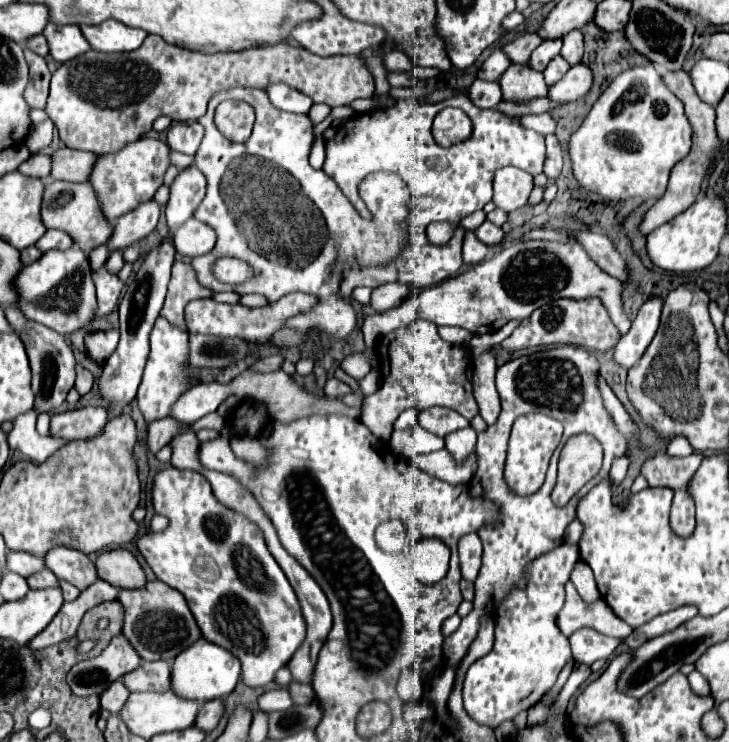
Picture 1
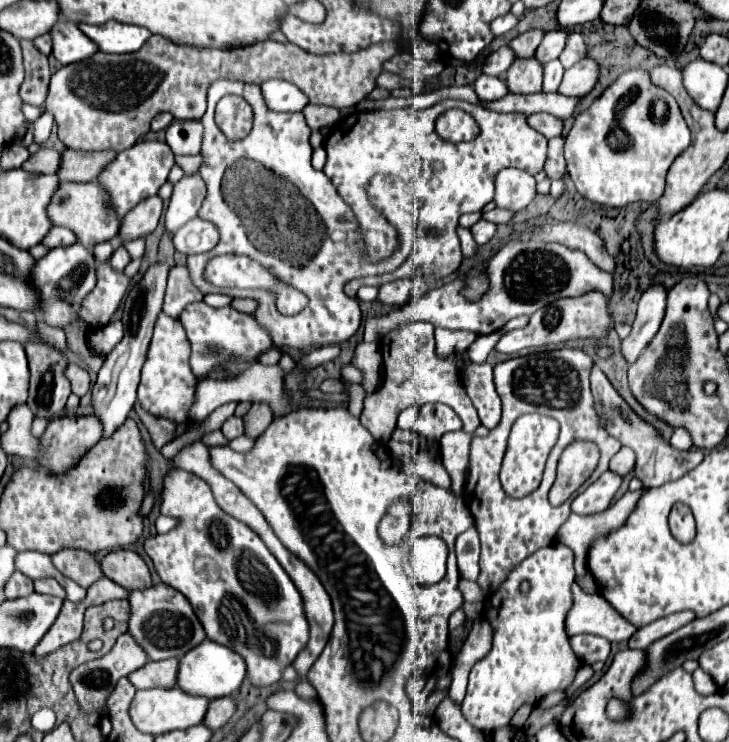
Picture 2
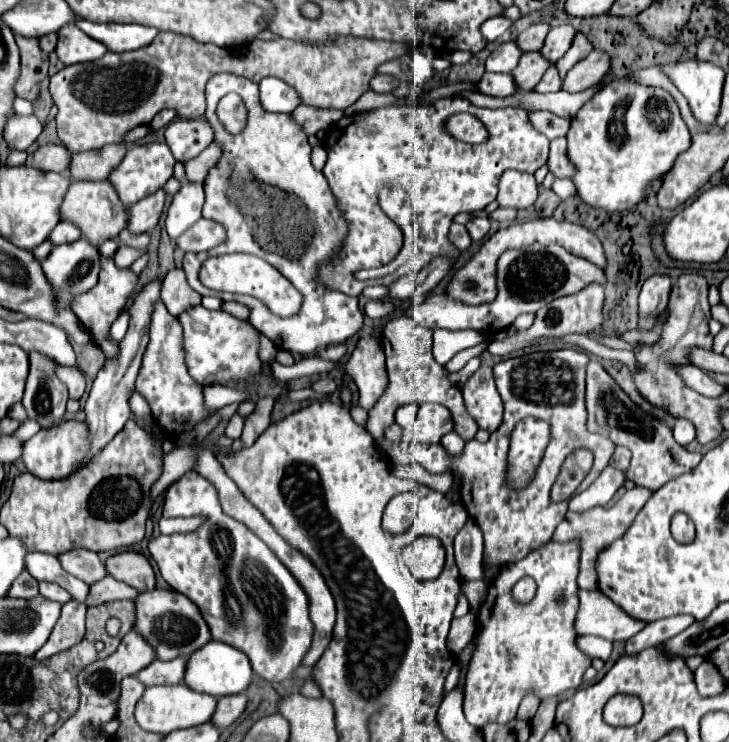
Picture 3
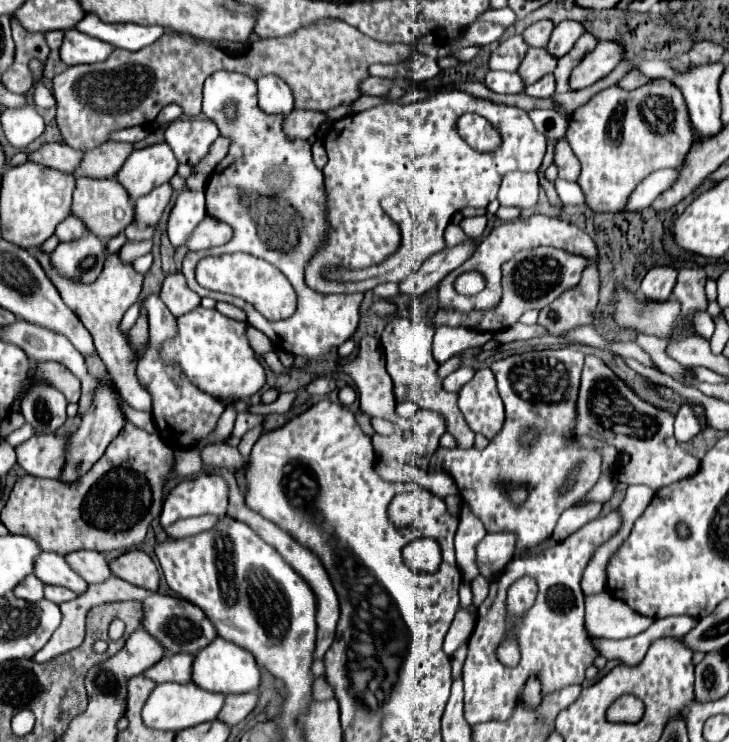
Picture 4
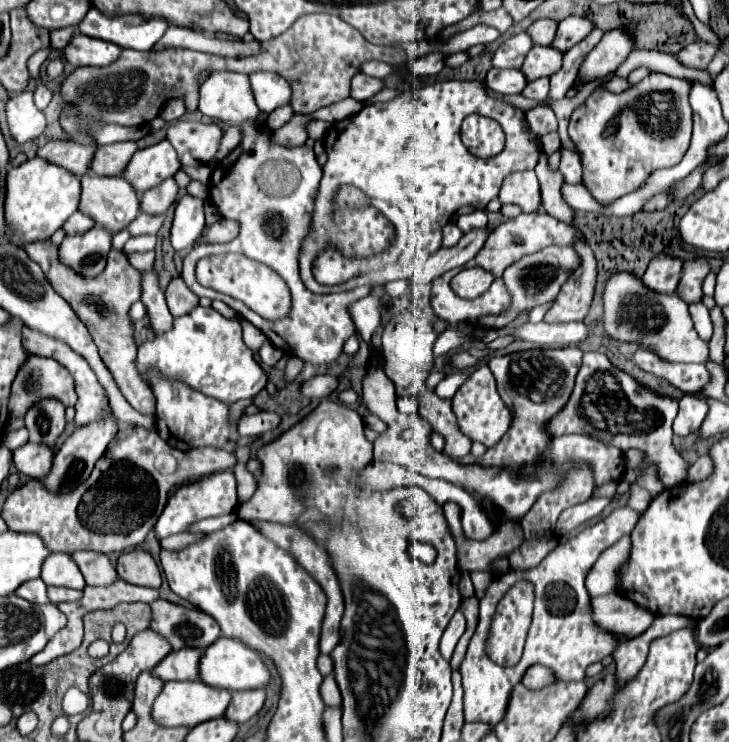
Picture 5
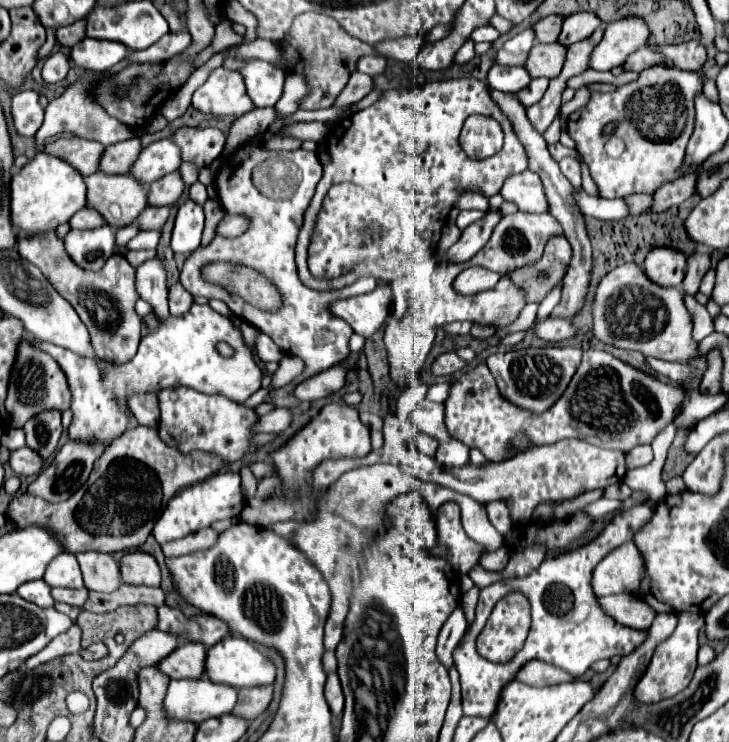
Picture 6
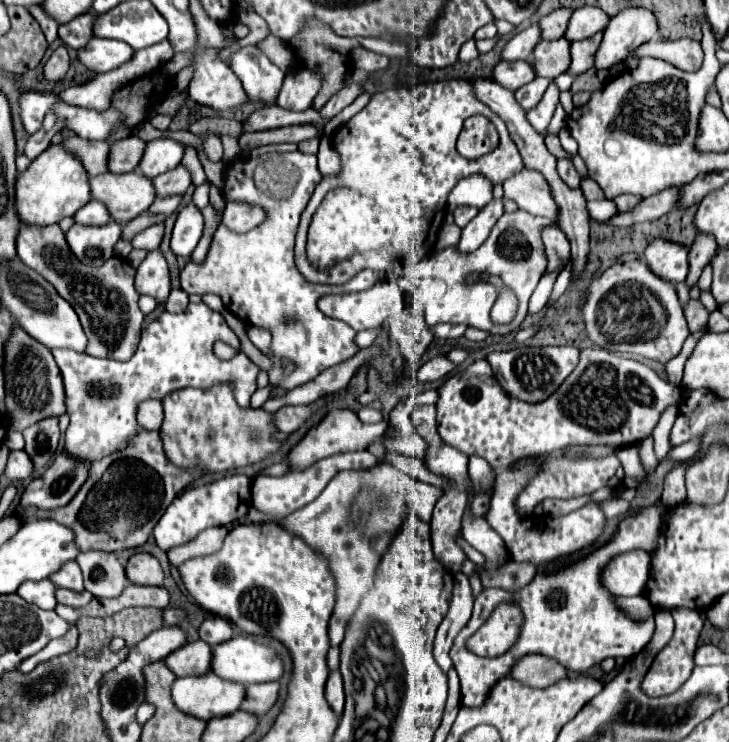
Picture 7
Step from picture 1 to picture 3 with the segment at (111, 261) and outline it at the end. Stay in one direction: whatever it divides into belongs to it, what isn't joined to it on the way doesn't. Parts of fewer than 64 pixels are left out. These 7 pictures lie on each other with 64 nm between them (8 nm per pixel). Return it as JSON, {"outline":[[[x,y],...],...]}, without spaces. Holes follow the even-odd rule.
{"outline":[[[120,246],[114,254],[114,262],[118,268],[128,268],[136,258],[140,256],[140,250],[136,248],[128,248],[128,246]]]}

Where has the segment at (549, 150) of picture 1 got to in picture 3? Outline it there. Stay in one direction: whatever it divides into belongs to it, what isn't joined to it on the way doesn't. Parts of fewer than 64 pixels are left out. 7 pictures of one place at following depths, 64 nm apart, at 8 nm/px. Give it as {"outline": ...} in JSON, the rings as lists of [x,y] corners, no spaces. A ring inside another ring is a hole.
{"outline":[[[556,138],[550,142],[548,170],[556,178],[572,178],[572,162],[566,156],[566,138]]]}

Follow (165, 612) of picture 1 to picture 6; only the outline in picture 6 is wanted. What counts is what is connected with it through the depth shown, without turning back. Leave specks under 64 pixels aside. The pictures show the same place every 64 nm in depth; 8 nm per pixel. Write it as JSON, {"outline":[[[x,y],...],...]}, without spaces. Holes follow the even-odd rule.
{"outline":[[[166,604],[158,606],[158,626],[156,628],[162,632],[170,632],[188,642],[200,642],[206,648],[230,636],[228,628],[218,618],[208,616],[208,614],[196,614],[192,618],[186,618],[182,610],[170,608]]]}

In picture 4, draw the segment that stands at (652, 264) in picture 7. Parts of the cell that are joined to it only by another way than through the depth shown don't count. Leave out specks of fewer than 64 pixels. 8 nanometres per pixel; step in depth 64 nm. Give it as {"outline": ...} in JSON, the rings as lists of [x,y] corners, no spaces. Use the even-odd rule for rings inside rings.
{"outline":[[[670,266],[652,268],[640,286],[640,300],[644,302],[666,302],[676,284],[678,272]]]}

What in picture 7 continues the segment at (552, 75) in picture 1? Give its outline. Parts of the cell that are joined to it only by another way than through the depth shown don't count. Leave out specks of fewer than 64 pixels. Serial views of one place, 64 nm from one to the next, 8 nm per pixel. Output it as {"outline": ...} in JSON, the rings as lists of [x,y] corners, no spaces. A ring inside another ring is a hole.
{"outline":[[[534,78],[530,84],[526,84],[524,88],[516,90],[516,100],[520,102],[520,106],[524,110],[534,108],[542,100],[542,94],[546,92],[548,84],[550,84],[548,78]]]}

